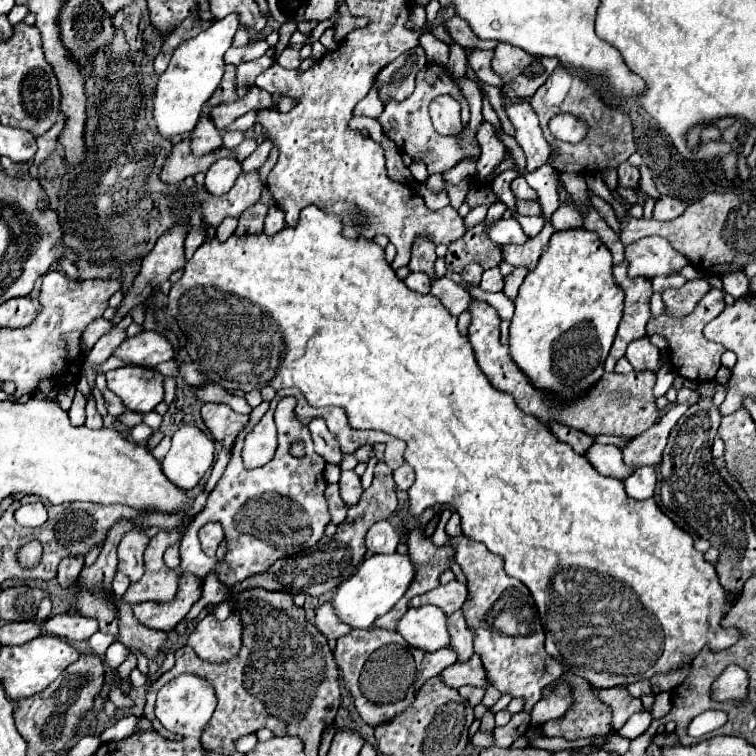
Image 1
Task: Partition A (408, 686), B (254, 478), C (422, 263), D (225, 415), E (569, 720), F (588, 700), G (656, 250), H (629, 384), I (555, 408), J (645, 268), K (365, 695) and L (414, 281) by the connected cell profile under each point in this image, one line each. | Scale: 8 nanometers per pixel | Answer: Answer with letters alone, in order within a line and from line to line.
A K
B
C
D
E F
G J
H I
L

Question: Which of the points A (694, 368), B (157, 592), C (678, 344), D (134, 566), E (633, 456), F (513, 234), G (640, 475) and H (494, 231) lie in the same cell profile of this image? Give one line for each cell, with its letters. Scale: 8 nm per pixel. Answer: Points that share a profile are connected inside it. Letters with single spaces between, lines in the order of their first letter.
A C
B
D
E
F H
G

